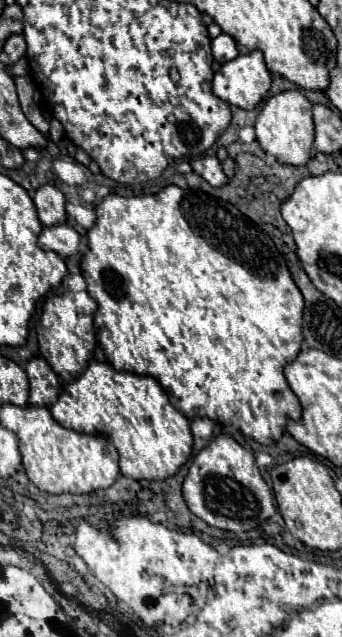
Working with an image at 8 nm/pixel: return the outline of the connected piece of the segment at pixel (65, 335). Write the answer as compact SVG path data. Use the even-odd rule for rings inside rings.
M66 291L50 295L42 307L42 315L38 317L36 335L38 335L40 355L66 383L74 381L84 371L86 363L92 359L92 349L96 347L94 311L96 311L96 301L86 291L78 291L76 295L72 291Z

